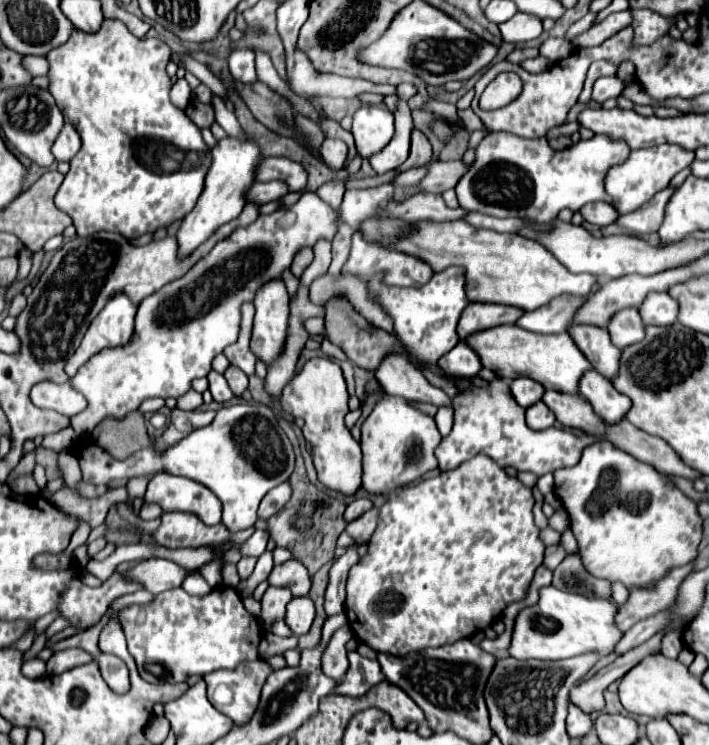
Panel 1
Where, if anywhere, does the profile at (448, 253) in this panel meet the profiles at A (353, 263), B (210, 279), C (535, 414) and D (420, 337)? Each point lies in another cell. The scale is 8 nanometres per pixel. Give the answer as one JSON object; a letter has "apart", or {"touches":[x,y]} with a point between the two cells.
{"A":{"touches":[397,249]},"B":{"touches":[383,219]},"C":"apart","D":{"touches":[464,277]}}

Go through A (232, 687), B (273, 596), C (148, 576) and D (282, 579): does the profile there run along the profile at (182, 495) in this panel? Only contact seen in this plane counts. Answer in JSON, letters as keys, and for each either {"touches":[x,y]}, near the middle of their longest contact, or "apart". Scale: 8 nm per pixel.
{"A":"apart","B":"apart","C":"apart","D":"apart"}

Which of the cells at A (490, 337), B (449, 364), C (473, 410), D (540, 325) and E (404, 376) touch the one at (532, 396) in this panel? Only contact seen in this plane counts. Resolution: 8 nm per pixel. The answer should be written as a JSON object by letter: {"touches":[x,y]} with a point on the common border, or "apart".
{"A":{"touches":[531,379]},"B":"apart","C":{"touches":[514,397]},"D":"apart","E":"apart"}

